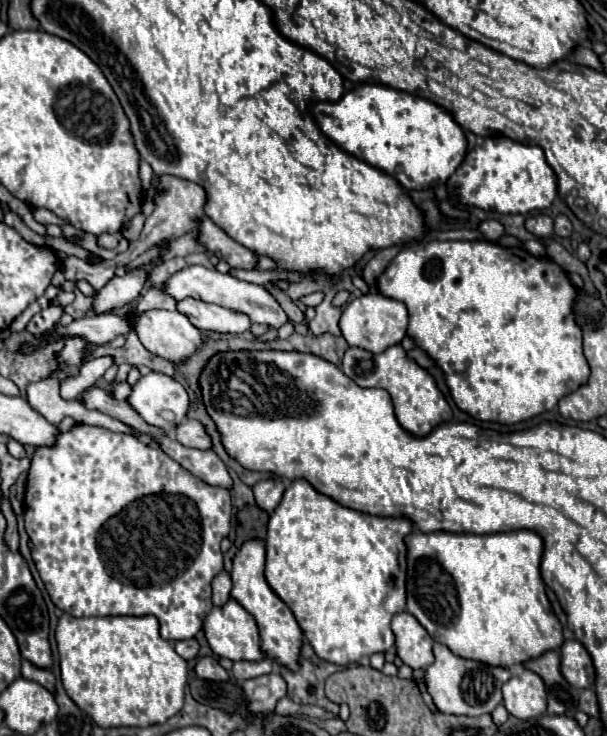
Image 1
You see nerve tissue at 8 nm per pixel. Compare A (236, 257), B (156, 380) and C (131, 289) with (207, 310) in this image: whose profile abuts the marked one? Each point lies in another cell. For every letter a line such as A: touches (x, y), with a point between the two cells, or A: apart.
A: apart
B: apart
C: apart

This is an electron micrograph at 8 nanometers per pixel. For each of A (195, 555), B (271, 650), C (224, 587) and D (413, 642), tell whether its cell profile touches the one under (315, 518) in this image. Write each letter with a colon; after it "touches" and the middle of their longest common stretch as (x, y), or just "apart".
A: apart
B: touches (280, 597)
C: apart
D: touches (394, 615)

